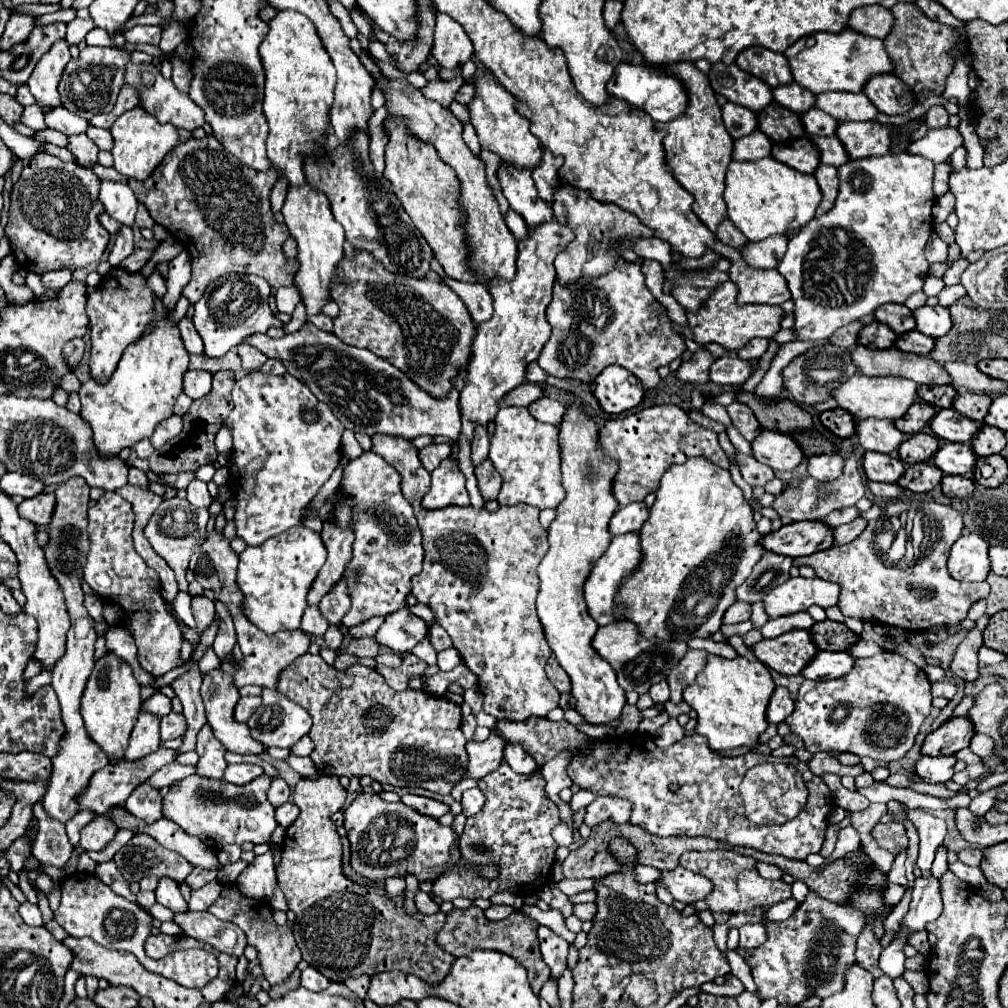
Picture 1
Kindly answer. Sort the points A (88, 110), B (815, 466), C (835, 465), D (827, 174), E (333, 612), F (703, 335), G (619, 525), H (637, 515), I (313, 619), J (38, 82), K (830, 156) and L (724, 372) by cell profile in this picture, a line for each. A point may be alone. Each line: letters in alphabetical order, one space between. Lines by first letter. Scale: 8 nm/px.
A
B C
D
E
F
G H
I
J
K
L

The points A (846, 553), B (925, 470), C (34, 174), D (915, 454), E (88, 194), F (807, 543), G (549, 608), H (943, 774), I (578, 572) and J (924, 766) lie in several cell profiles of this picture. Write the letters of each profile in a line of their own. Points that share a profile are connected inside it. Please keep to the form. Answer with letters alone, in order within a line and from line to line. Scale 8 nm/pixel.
A
B
C E
D
F
G I
H J

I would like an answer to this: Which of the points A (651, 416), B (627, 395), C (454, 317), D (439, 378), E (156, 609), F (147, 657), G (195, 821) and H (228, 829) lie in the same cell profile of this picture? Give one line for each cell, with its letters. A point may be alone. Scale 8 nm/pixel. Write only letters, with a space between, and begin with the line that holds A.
A
B
C D
E F
G H

